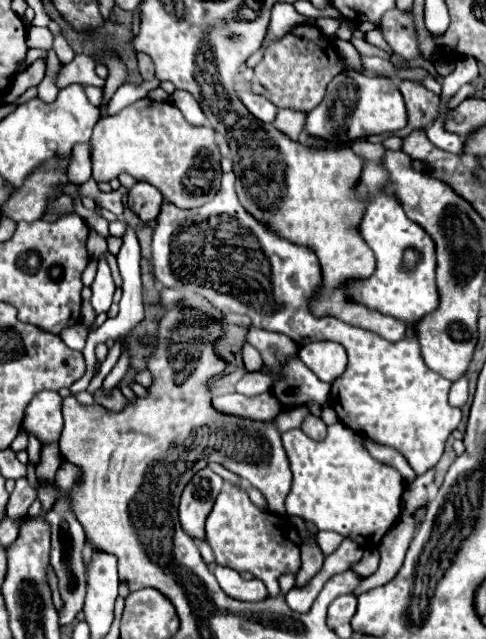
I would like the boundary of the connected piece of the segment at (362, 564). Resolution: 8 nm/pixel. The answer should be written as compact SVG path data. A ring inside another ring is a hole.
M366 551L364 557L362 557L358 563L354 563L350 569L352 569L360 579L370 577L370 575L378 569L378 553L376 553L376 551Z

